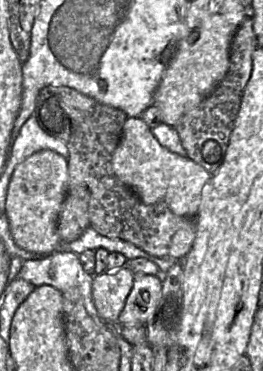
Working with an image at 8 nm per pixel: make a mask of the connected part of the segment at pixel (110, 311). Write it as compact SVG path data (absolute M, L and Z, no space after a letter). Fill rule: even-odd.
M126 266L94 275L93 299L100 318L106 324L118 324L133 282L134 273Z

